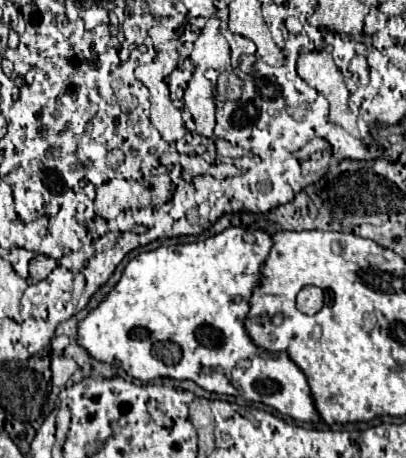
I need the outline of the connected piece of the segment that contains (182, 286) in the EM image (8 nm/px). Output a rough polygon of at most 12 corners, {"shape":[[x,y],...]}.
{"shape":[[227,228],[141,252],[77,324],[131,378],[317,420],[243,326],[273,242]]}

